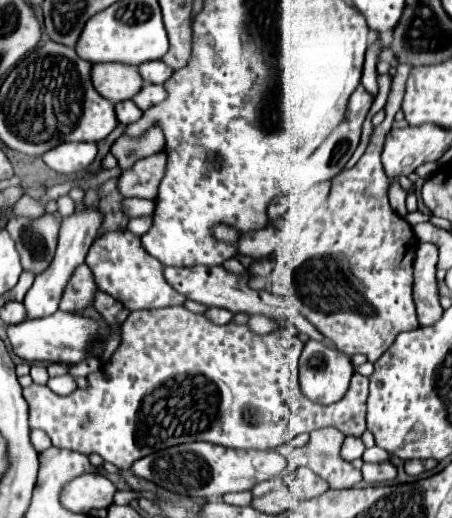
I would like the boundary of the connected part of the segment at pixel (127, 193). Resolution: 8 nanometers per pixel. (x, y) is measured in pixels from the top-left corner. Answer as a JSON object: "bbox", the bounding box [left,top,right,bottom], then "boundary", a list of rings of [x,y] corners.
{"bbox":[118,153,166,199],"boundary":[[[156,153],[156,155],[136,161],[132,169],[128,169],[120,175],[118,191],[124,197],[154,199],[160,179],[164,177],[164,165],[166,165],[164,153]]]}

